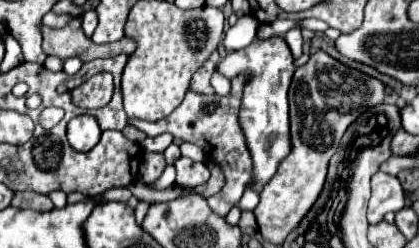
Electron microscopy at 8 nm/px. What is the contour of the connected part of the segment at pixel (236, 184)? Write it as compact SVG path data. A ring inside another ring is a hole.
M241 73L239 77L235 77L233 89L231 89L231 93L227 97L221 97L221 95L195 95L193 91L189 91L185 95L183 103L167 119L163 119L163 121L157 121L157 123L139 121L139 119L131 121L133 127L141 129L149 137L157 137L161 133L171 133L173 137L177 137L181 141L189 141L189 143L199 145L207 153L207 157L223 169L225 179L227 179L225 187L221 189L221 193L217 193L217 195L213 195L213 197L207 199L209 207L213 211L217 211L219 217L225 217L231 211L231 207L239 203L243 187L247 183L251 183L253 159L251 159L251 153L247 149L243 129L239 125L239 107L241 107L243 87L245 87L247 79L249 79L247 73Z

